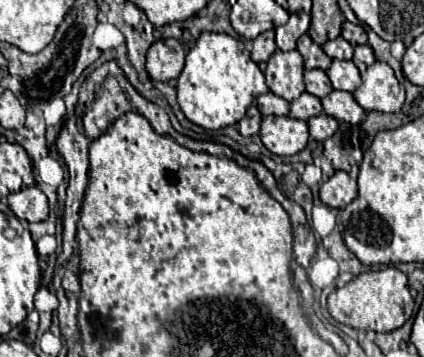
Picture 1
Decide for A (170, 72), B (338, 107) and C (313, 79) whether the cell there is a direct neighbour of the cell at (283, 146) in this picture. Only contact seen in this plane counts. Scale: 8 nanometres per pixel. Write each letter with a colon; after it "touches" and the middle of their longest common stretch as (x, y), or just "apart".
A: apart
B: apart
C: apart

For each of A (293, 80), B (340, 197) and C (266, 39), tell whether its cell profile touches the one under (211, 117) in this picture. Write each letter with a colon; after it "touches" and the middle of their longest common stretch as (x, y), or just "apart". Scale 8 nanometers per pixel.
A: touches (265, 82)
B: apart
C: touches (251, 58)

